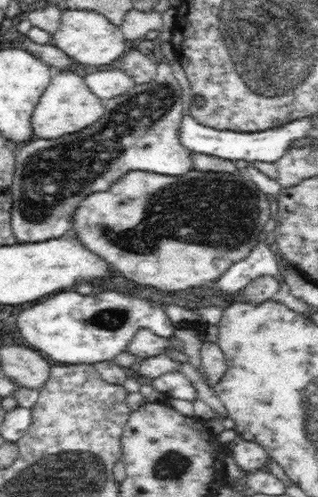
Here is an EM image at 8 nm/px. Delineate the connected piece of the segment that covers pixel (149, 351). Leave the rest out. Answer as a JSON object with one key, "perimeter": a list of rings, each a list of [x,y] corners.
{"perimeter":[[[146,329],[138,330],[127,346],[128,352],[144,358],[165,354],[169,349],[183,352],[184,343],[174,334],[158,336]]]}

